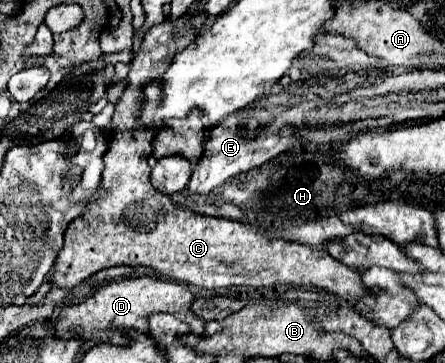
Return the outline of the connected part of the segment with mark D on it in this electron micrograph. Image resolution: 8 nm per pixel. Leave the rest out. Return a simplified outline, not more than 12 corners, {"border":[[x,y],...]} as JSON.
{"border":[[126,277],[64,307],[56,337],[128,345],[152,313],[204,333],[186,283]]}

